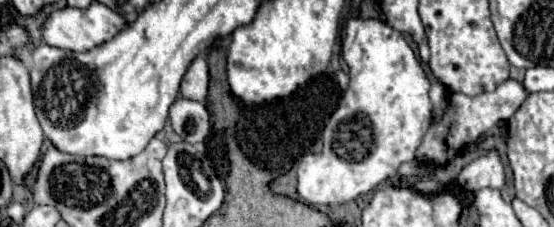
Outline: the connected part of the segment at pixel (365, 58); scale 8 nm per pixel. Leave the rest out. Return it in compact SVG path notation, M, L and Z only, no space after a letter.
M348 18L342 56L348 64L350 84L328 124L322 130L324 148L320 154L306 154L298 166L298 194L310 206L344 204L358 194L368 194L376 184L392 178L402 162L414 160L426 130L432 124L432 102L428 98L430 80L404 36L376 18Z

